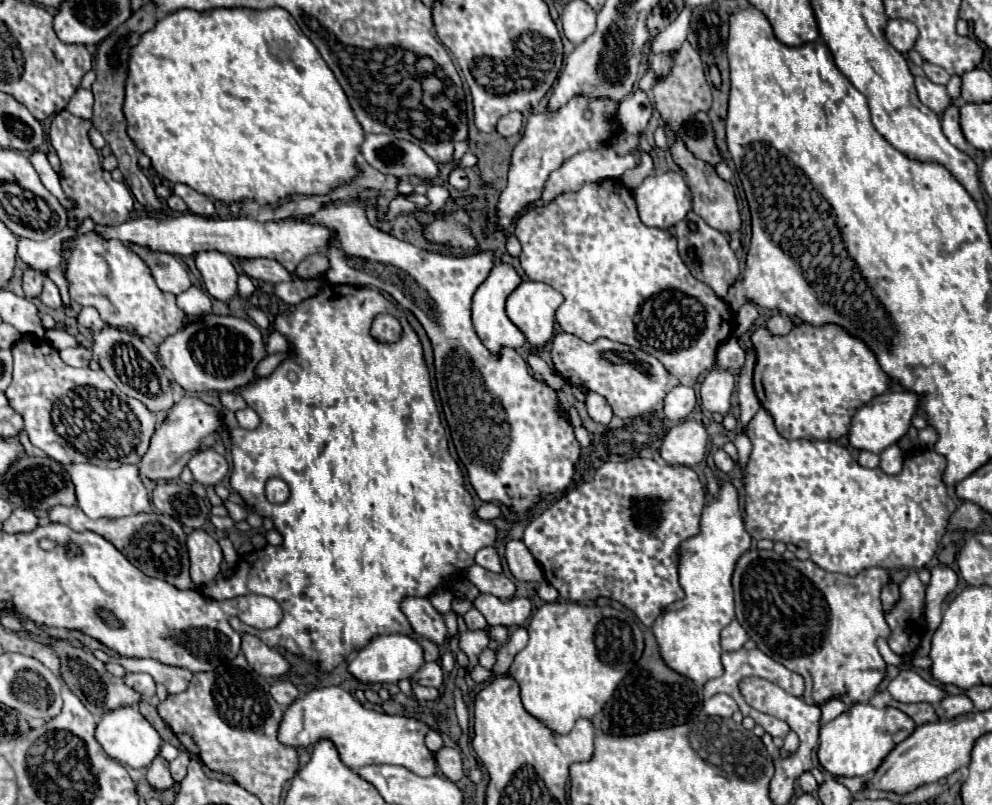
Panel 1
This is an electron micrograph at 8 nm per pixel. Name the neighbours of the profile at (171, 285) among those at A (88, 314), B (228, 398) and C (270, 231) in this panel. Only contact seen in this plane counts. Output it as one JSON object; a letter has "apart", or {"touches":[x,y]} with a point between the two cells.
{"A":"apart","B":"apart","C":{"touches":[155,250]}}

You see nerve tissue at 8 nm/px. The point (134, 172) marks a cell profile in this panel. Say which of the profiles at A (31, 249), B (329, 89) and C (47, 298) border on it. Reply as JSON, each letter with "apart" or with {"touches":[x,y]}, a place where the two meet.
{"A":"apart","B":{"touches":[124,86]},"C":"apart"}

